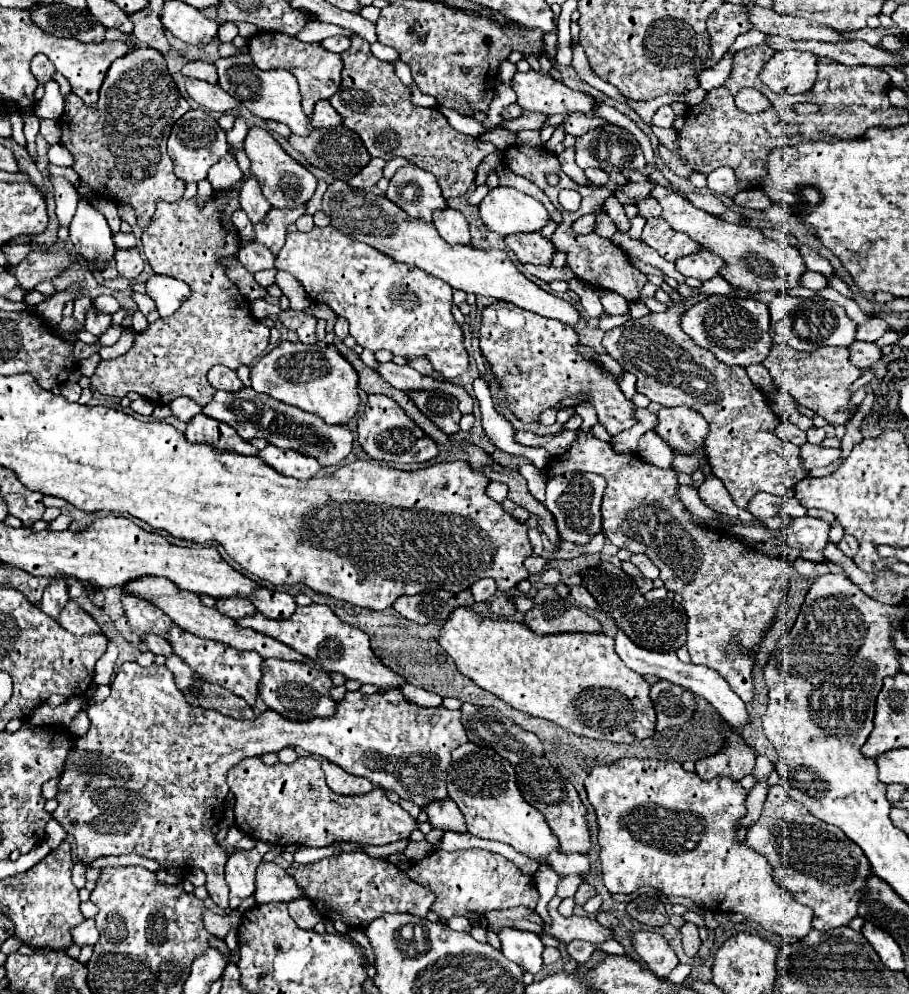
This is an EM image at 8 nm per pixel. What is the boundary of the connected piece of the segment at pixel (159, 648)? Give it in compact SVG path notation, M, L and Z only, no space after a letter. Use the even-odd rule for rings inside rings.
M143 635L143 637L139 637L139 639L147 645L147 649L149 649L153 655L163 655L163 657L167 657L167 655L173 653L173 649L167 645L167 641L161 639L161 637L157 637L157 635Z

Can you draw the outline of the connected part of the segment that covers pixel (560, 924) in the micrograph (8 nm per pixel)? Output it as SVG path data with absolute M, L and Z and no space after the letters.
M553 897L549 901L547 909L549 909L551 923L543 923L543 935L549 935L549 937L553 937L553 939L557 939L557 941L561 941L565 945L575 941L575 939L589 941L589 943L603 943L613 935L611 929L601 927L591 917L577 917L577 915L563 917L557 911L559 903L561 903L559 897Z

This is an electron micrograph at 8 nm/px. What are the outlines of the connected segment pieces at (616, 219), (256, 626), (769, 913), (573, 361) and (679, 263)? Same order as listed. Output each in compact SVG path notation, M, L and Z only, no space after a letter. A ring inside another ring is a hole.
M609 197L609 199L605 201L605 211L607 211L607 215L613 219L613 223L617 225L619 233L627 233L627 231L629 231L631 221L627 221L625 211L623 211L623 205L619 203L617 197Z
M313 603L309 607L297 607L289 619L279 619L279 621L273 621L261 613L255 613L255 615L237 619L235 623L239 627L251 627L257 633L269 635L293 647L301 655L319 663L325 671L337 671L337 673L343 673L347 679L359 679L361 683L373 683L377 687L391 687L391 685L403 687L405 685L405 681L401 681L397 673L393 673L389 667L385 667L375 657L375 653L369 647L369 637L361 629L355 629L347 625L345 621L341 621L327 605Z
M621 759L611 765L591 767L585 779L585 791L589 803L597 813L599 825L599 859L603 871L603 885L609 893L633 893L641 885L651 885L661 889L665 895L689 897L703 909L713 913L739 911L747 919L761 923L767 931L805 937L811 931L813 913L809 907L797 903L783 887L777 887L771 875L769 861L745 847L745 843L735 843L737 819L741 819L745 809L747 791L739 781L733 779L711 779L703 781L695 773L685 771L675 761L661 759Z
M495 301L481 313L479 327L479 349L487 359L503 398L507 400L507 409L523 423L537 421L539 413L551 407L561 405L566 397L585 393L583 397L591 401L597 411L599 423L611 433L617 435L625 429L631 429L637 423L635 407L625 399L617 381L603 373L593 361L585 359L579 351L579 335L557 323L555 319L541 319L529 311L521 311L513 303Z
M707 249L697 251L697 255L687 255L687 257L675 261L675 269L679 273L683 273L685 277L695 277L699 281L707 281L707 279L715 277L719 267L723 267L721 259L717 259Z

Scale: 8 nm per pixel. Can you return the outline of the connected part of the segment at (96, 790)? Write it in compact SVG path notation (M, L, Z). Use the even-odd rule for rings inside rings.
M123 663L109 687L111 695L103 703L93 703L87 709L91 717L87 735L75 737L77 749L69 755L69 763L65 763L65 771L59 777L61 791L57 795L59 807L53 811L55 821L75 837L77 859L83 863L107 855L137 853L155 859L161 869L203 869L207 875L205 889L223 911L229 907L229 887L225 887L223 877L229 853L215 841L211 829L221 821L223 805L230 792L227 771L245 757L261 757L269 751L277 753L285 747L301 747L311 755L339 765L351 775L369 779L375 787L395 791L401 799L413 801L423 809L425 803L447 797L445 775L451 763L451 751L469 741L459 711L449 711L441 705L419 707L409 703L399 689L383 695L347 691L331 717L291 721L275 711L265 711L255 721L239 721L213 709L189 707L165 665L153 663L151 667L139 667L137 663Z

